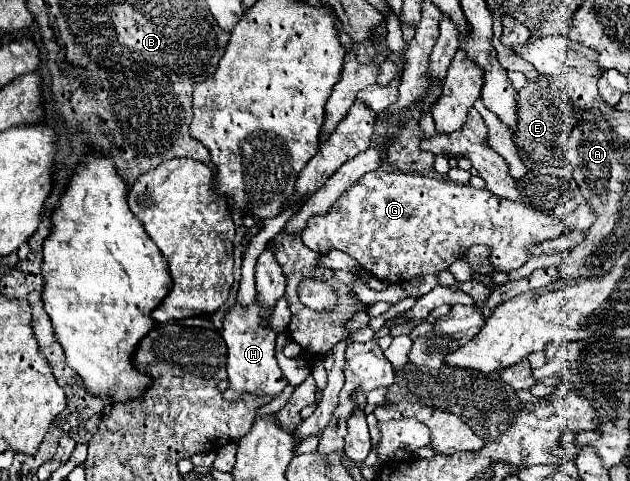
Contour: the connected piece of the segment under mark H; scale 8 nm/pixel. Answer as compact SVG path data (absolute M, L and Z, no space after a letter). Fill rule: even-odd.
M257 299L249 305L243 307L239 301L235 301L233 309L225 313L223 319L223 339L227 343L227 379L229 379L229 389L225 391L227 401L237 399L243 391L255 393L255 395L279 395L283 387L287 385L287 379L283 371L279 369L279 363L275 359L275 339L277 333L269 331L265 327L265 321L273 315L273 309L263 307Z

